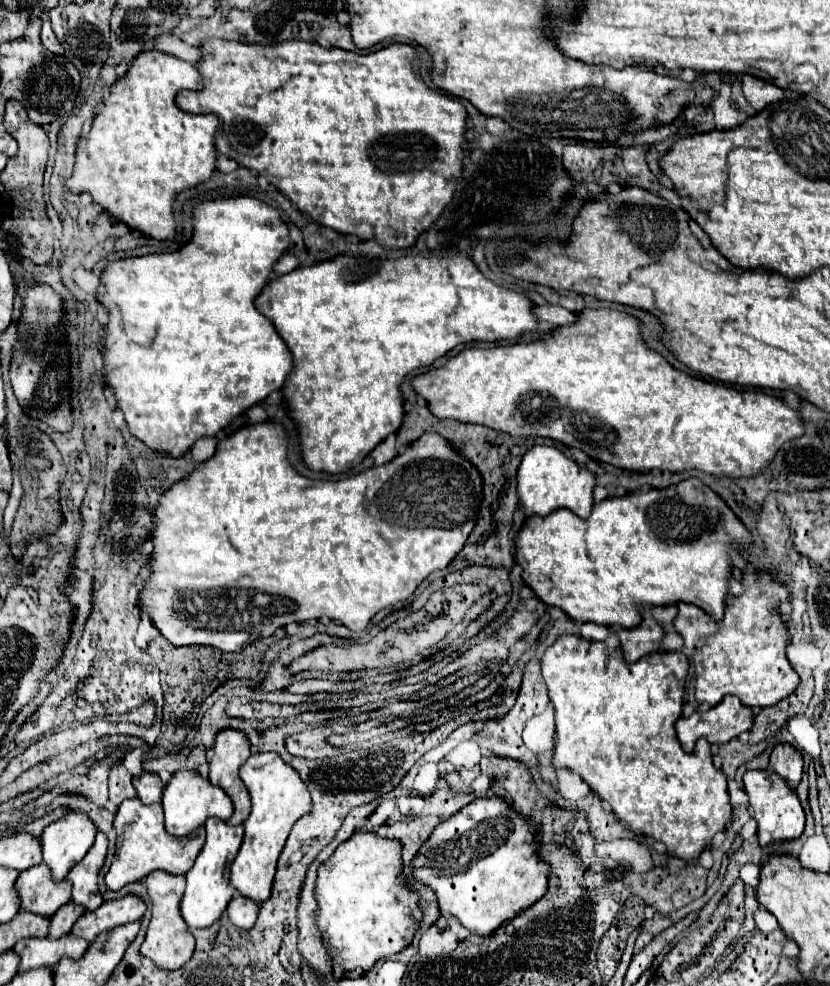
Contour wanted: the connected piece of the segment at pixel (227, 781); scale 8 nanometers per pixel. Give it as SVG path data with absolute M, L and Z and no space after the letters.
M223 729L217 733L213 757L209 761L209 781L221 787L233 801L235 813L227 821L231 825L243 823L249 815L249 795L239 779L239 767L243 761L247 761L249 755L249 741L243 731Z

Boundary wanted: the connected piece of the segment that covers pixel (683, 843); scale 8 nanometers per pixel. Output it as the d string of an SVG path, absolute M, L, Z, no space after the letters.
M609 633L609 637L605 641L587 641L583 637L577 637L577 635L561 635L555 645L551 645L543 659L541 659L541 667L543 667L543 679L547 683L547 689L549 689L549 699L555 707L555 749L553 749L553 759L551 759L551 765L553 769L571 769L571 771L577 771L581 775L581 779L591 787L591 791L601 799L605 801L613 811L615 815L627 823L625 827L631 829L631 831L641 831L643 835L651 837L653 841L659 841L665 845L667 853L671 853L673 857L679 857L683 861L687 861L689 865L695 865L699 861L699 855L711 847L711 839L715 833L719 831L725 831L731 815L733 815L733 809L731 809L731 803L729 803L729 795L727 795L727 781L725 781L725 775L721 769L715 769L713 765L713 757L711 757L711 751L709 751L709 743L705 739L699 739L697 745L695 745L695 751L689 755L681 749L679 741L675 739L675 721L682 716L682 708L684 705L684 684L685 675L687 675L687 657L683 653L675 653L675 651L661 651L655 650L649 657L641 657L639 663L625 663L623 661L623 655L619 651L619 639L615 633Z

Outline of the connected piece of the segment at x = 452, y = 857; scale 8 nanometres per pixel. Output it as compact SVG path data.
M501 797L475 799L435 827L429 841L421 845L413 859L413 877L435 893L441 917L455 915L471 933L489 937L501 923L531 907L533 901L539 901L547 891L547 865L537 857L537 843L531 827L533 825L527 825L523 817L511 813L511 807Z

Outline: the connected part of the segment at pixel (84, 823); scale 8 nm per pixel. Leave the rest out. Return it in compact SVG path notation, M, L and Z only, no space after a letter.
M69 811L65 817L43 829L43 863L51 869L55 881L65 879L69 869L87 855L95 841L95 833L93 821L79 811Z

